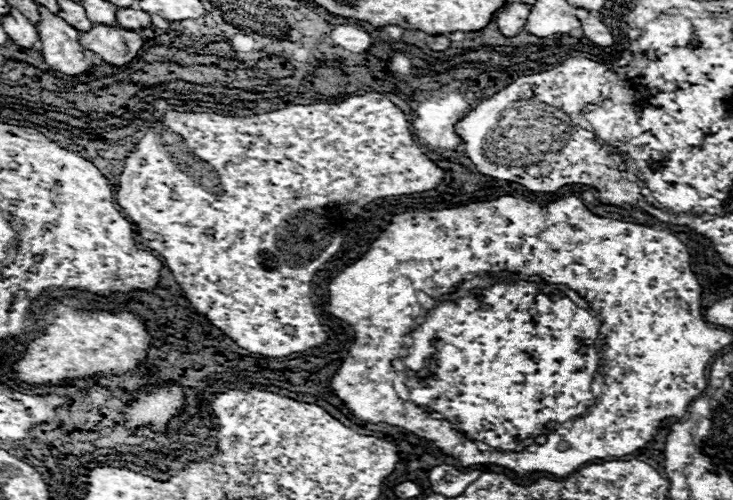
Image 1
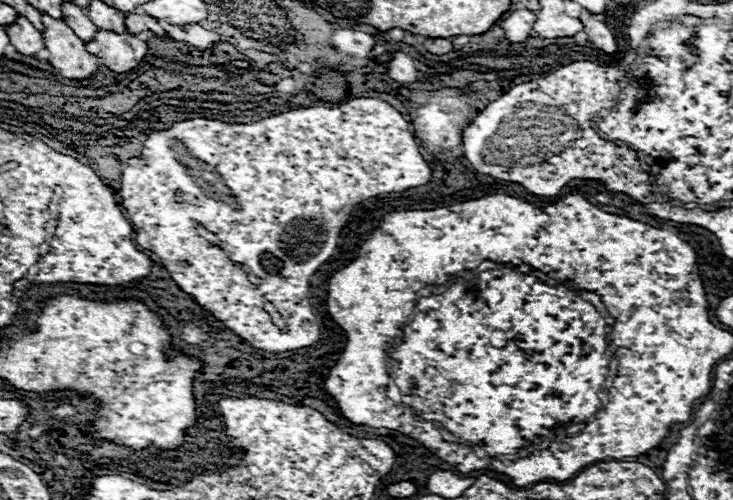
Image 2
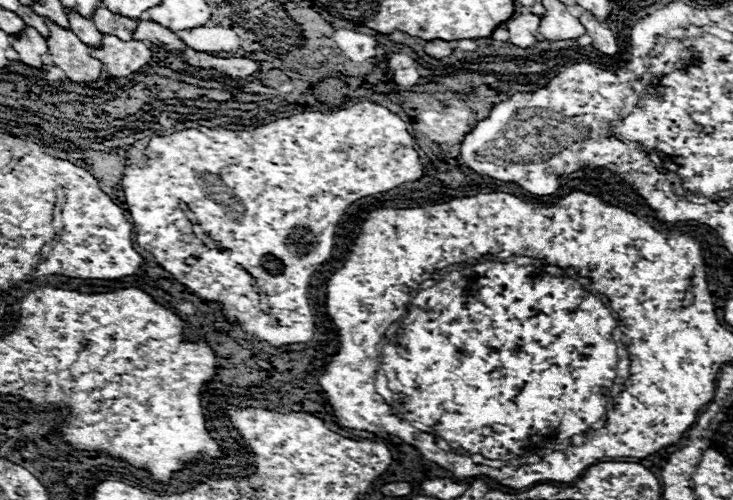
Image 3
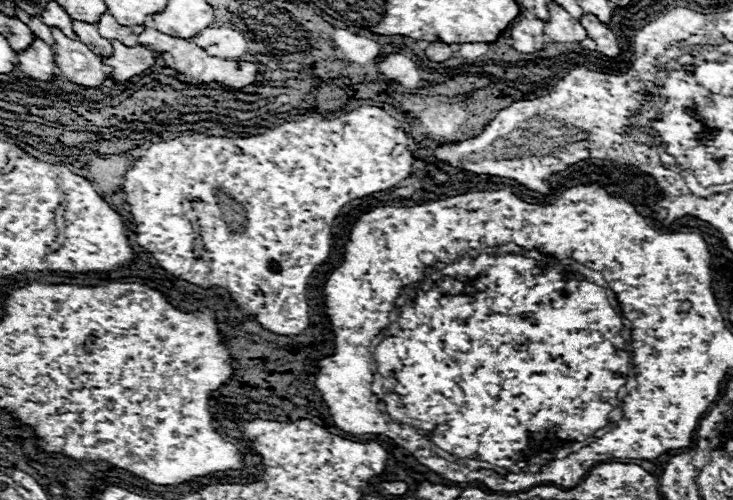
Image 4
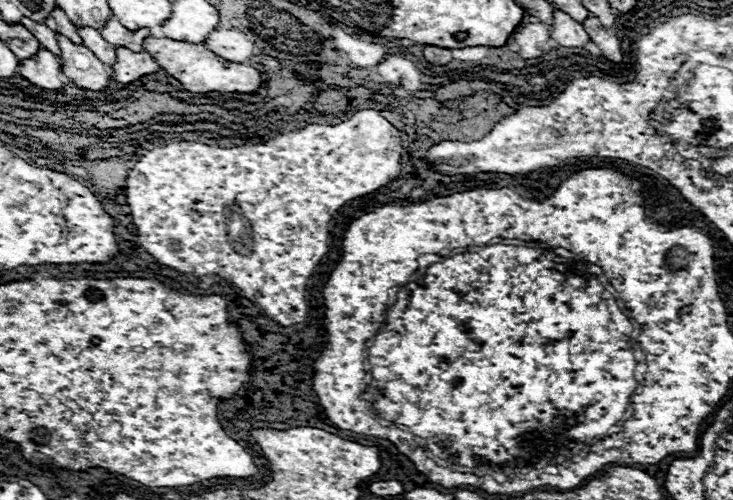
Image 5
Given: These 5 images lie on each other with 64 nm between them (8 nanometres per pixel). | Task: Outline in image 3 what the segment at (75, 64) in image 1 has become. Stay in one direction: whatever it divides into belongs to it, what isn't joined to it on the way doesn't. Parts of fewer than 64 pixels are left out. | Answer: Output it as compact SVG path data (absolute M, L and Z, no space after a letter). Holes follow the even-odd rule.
M46 20L50 38L50 56L54 66L62 68L66 78L78 84L92 84L100 78L104 64L90 54L90 48L72 30L64 30L58 24Z

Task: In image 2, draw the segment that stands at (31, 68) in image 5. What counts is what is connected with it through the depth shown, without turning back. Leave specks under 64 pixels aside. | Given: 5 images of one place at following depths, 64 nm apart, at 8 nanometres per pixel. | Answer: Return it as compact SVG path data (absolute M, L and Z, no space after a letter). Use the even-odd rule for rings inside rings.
M18 18L18 22L10 28L6 28L10 34L10 44L24 56L36 56L40 50L44 50L44 38L42 32L38 32L26 18Z

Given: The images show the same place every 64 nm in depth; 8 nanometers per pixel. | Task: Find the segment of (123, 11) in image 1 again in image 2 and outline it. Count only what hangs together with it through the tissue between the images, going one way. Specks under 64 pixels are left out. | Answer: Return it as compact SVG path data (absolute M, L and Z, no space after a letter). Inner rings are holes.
M126 14L126 28L128 28L128 34L142 34L146 30L152 30L152 32L160 30L160 36L166 36L166 32L162 28L158 28L158 22L150 16Z

